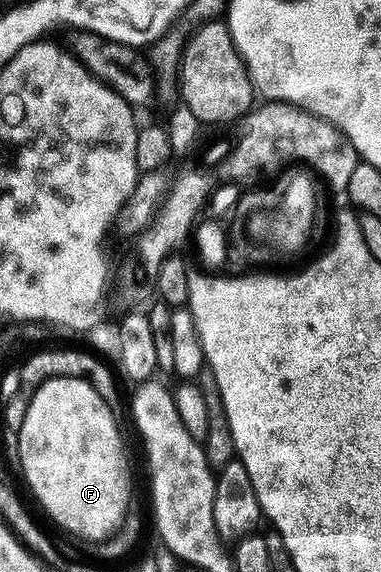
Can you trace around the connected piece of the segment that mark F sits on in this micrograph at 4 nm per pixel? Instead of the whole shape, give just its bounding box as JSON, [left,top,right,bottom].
[16,378,130,541]

